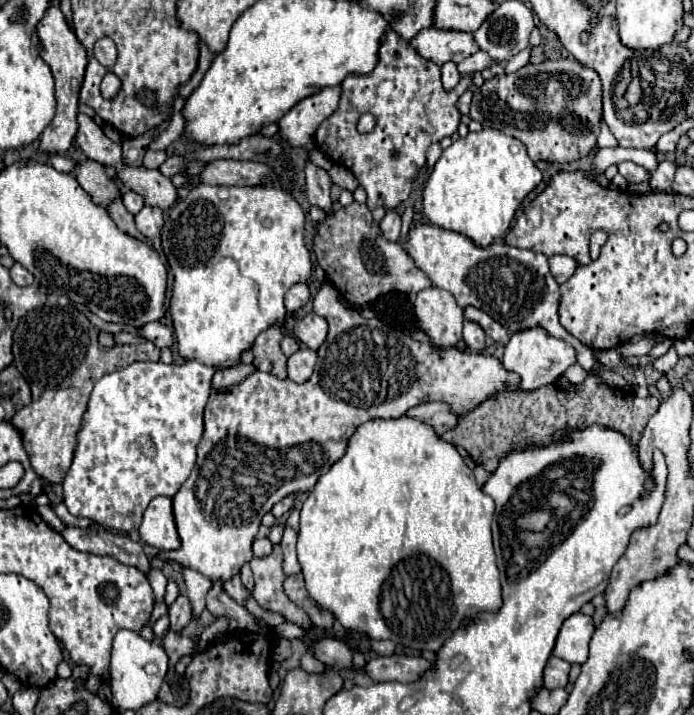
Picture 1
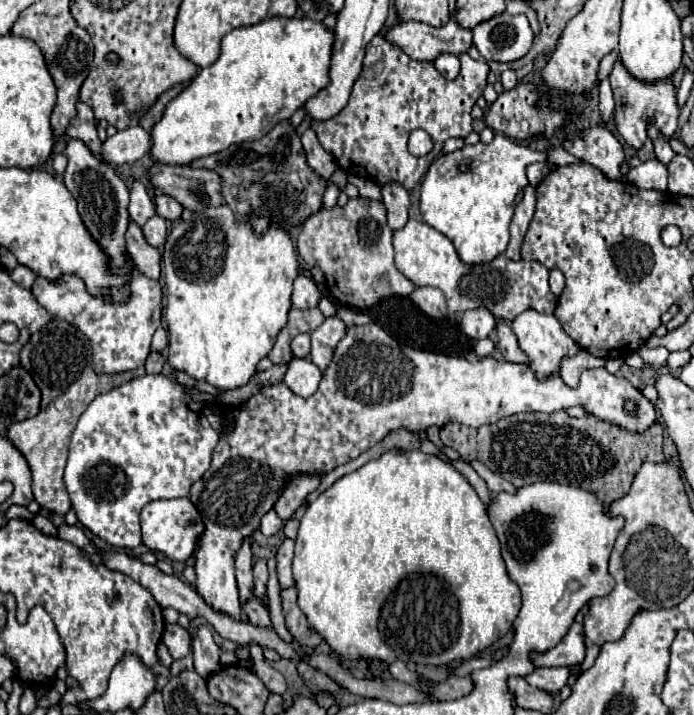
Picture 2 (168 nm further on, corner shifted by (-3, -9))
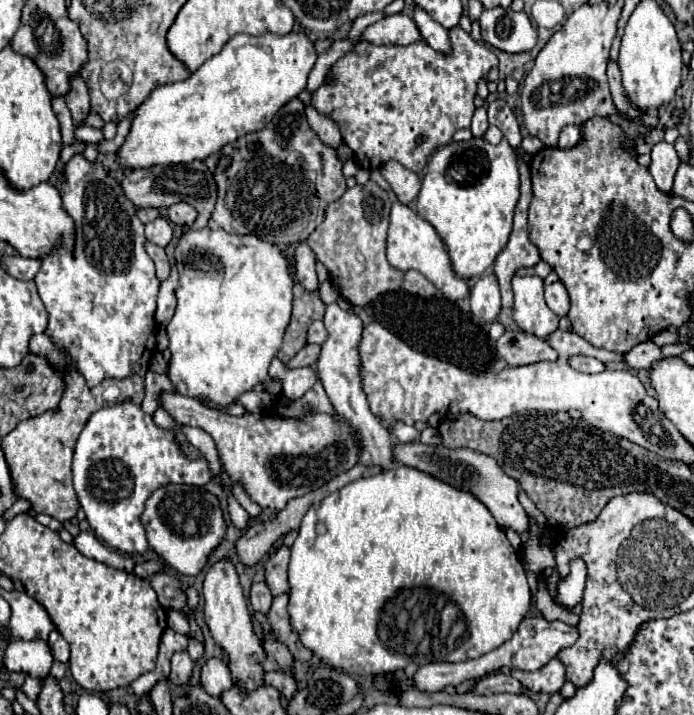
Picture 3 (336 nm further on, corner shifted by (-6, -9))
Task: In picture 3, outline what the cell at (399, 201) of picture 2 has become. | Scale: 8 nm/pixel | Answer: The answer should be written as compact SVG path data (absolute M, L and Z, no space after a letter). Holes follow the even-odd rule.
M394 160L382 164L380 172L388 180L388 184L392 186L400 204L408 206L412 200L416 200L416 196L420 192L420 180L414 172L410 172L408 168L404 168L402 164L398 164Z

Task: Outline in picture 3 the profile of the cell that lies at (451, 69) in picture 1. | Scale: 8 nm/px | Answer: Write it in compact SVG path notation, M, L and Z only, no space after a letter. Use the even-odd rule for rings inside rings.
M422 8L414 10L414 22L422 34L422 38L428 42L430 48L436 48L436 52L444 52L444 56L448 56L450 48L450 40L448 40L448 30L440 24L436 24Z

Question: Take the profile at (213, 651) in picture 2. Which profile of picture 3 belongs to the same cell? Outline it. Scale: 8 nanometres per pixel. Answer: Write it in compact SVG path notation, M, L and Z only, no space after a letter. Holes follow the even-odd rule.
M212 656L212 658L208 658L208 660L204 662L200 680L202 680L204 690L206 690L210 696L216 696L216 698L220 696L222 690L226 690L226 688L230 688L230 686L234 684L234 682L232 682L232 676L230 676L230 672L228 672L226 662L222 662L222 660L216 658L216 656Z

